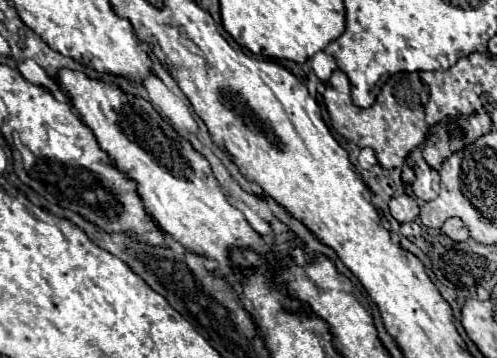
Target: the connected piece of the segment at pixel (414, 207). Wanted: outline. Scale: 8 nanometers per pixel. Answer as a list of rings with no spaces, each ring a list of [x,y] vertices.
[[[398,196],[390,200],[390,214],[402,224],[402,222],[412,222],[418,216],[418,202],[410,196]]]

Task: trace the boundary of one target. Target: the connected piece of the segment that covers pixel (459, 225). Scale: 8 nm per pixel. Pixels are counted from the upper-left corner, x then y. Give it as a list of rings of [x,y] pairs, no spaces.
[[[458,218],[446,220],[444,226],[442,226],[442,232],[444,232],[448,238],[452,238],[454,242],[462,242],[462,240],[468,238],[468,228],[466,228],[464,222],[458,220]]]

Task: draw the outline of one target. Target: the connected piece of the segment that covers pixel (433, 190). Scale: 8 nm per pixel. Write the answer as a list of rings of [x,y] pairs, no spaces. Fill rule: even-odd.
[[[422,162],[418,166],[416,172],[416,180],[412,182],[412,190],[416,194],[418,200],[432,200],[434,196],[438,196],[438,188],[440,188],[440,174],[430,168],[426,162]]]

